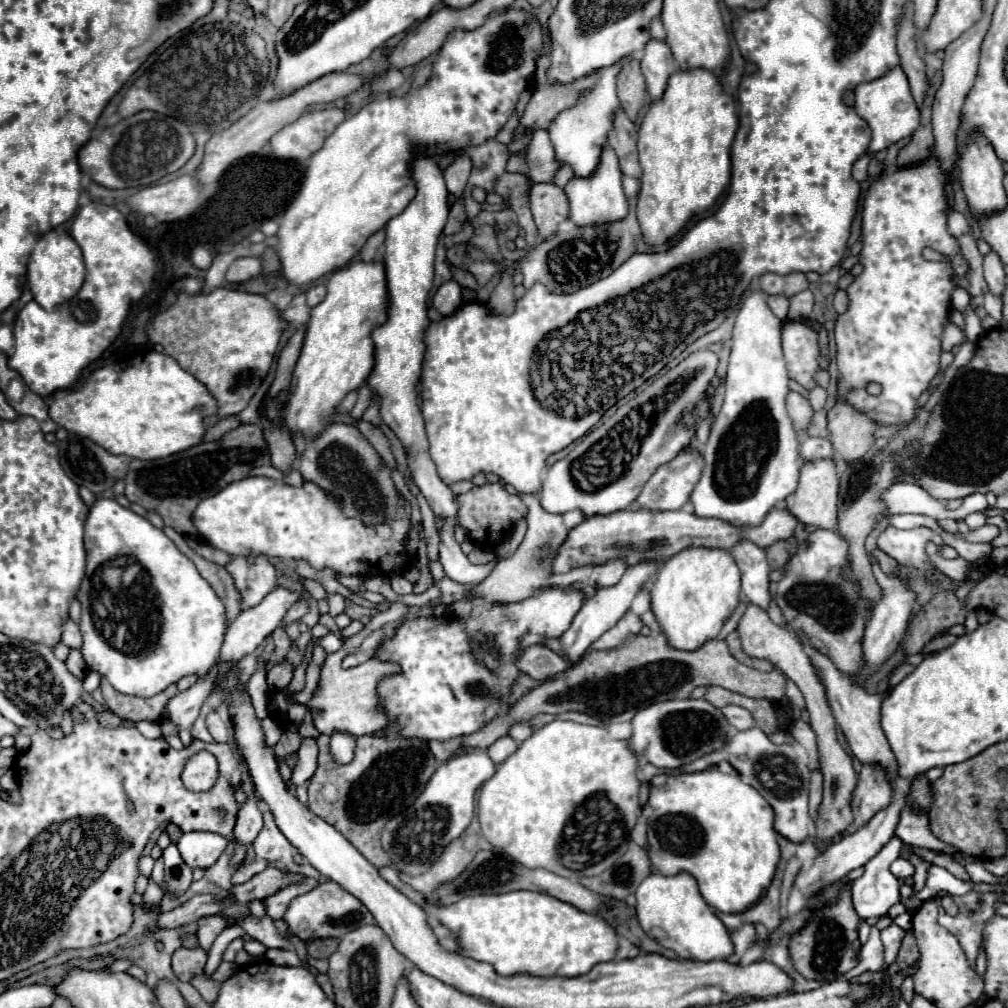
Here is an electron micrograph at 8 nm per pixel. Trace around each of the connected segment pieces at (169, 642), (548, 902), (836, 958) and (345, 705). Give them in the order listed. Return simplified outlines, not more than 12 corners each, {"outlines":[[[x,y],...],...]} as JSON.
{"outlines":[[[97,499],[87,671],[153,697],[221,663],[225,605],[161,529]],[[547,893],[427,907],[497,973],[575,977],[613,961],[617,931]],[[845,887],[791,937],[803,977],[831,983],[857,965],[861,919]],[[395,601],[327,655],[307,709],[319,733],[369,735],[387,727],[377,699],[395,663],[345,655],[407,613]]]}

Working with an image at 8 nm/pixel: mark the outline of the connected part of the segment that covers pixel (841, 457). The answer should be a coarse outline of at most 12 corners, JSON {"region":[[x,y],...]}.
{"region":[[839,401],[827,411],[835,463],[863,459],[877,429]]}

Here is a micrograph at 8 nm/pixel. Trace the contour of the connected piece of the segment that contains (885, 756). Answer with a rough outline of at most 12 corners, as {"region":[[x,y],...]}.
{"region":[[807,647],[851,753],[899,777],[879,725],[883,695],[869,695]]}

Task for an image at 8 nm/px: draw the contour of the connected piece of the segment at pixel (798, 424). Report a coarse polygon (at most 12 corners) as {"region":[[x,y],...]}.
{"region":[[789,391],[787,411],[795,429],[805,433],[813,409],[803,395]]}

